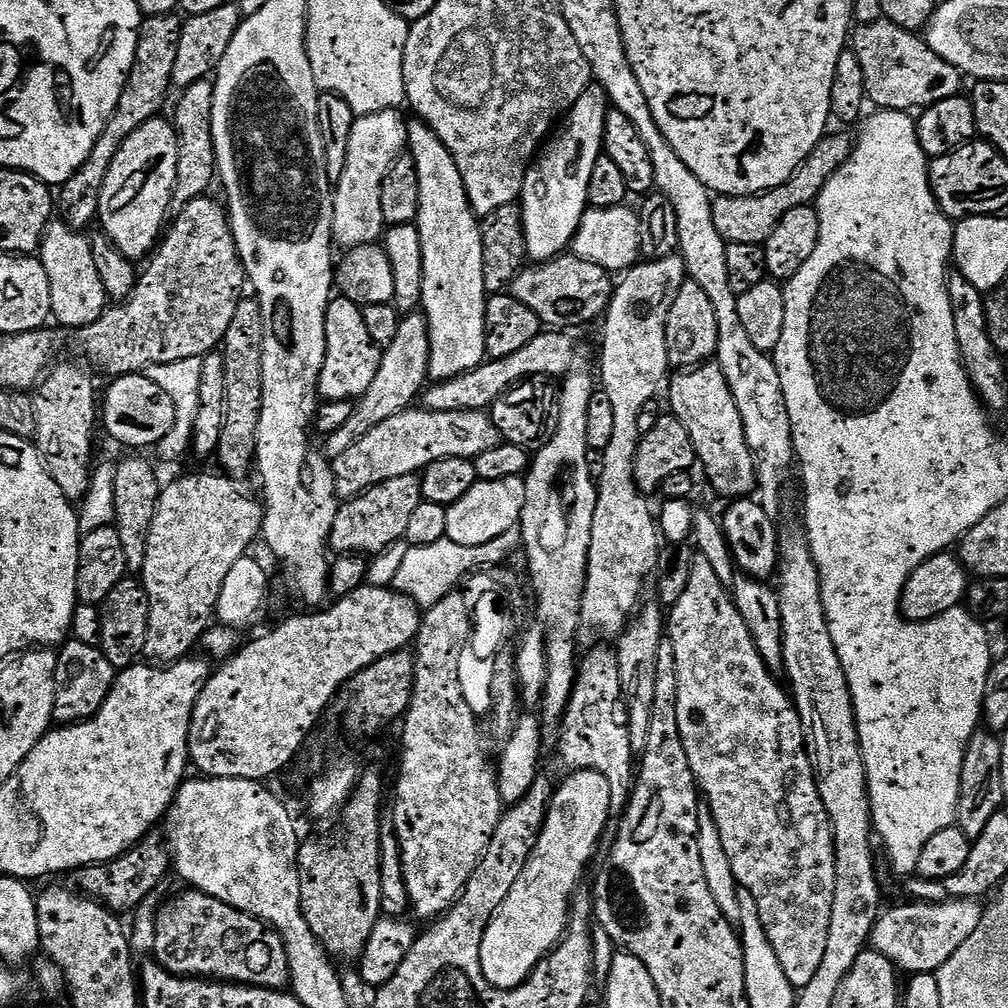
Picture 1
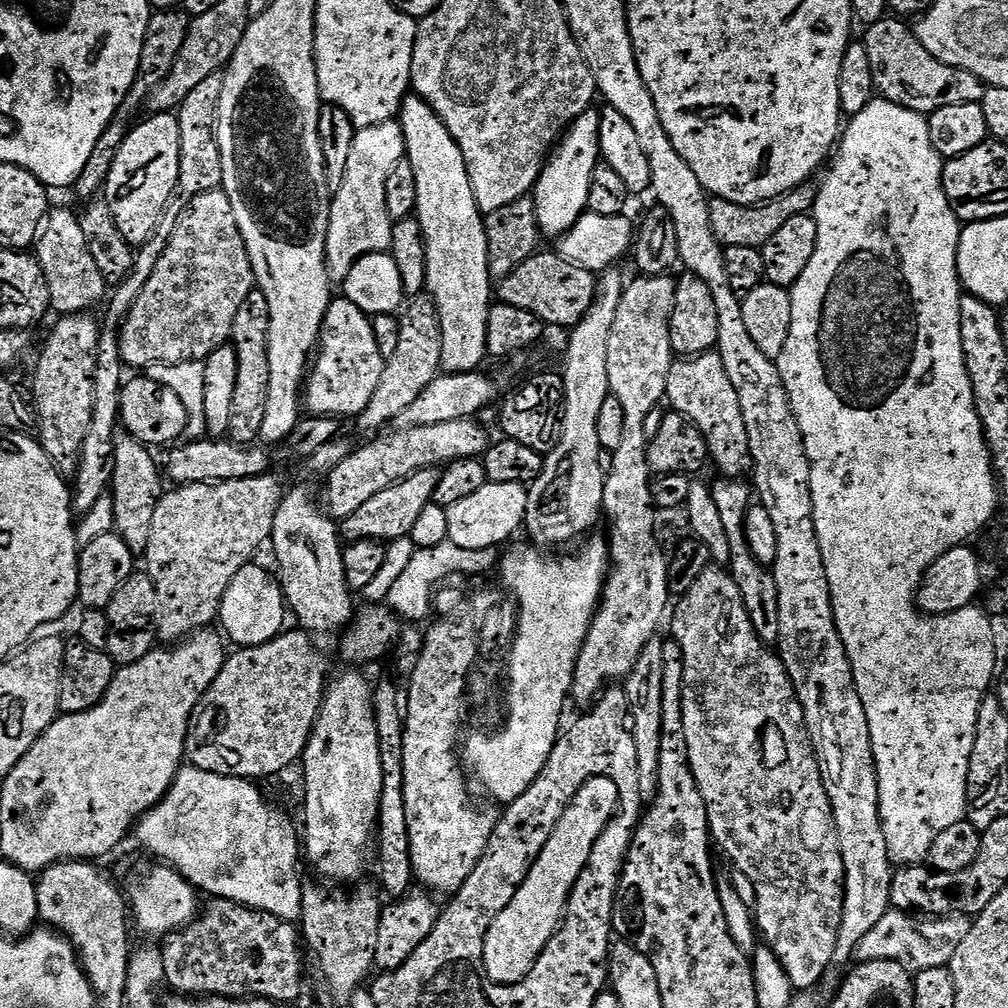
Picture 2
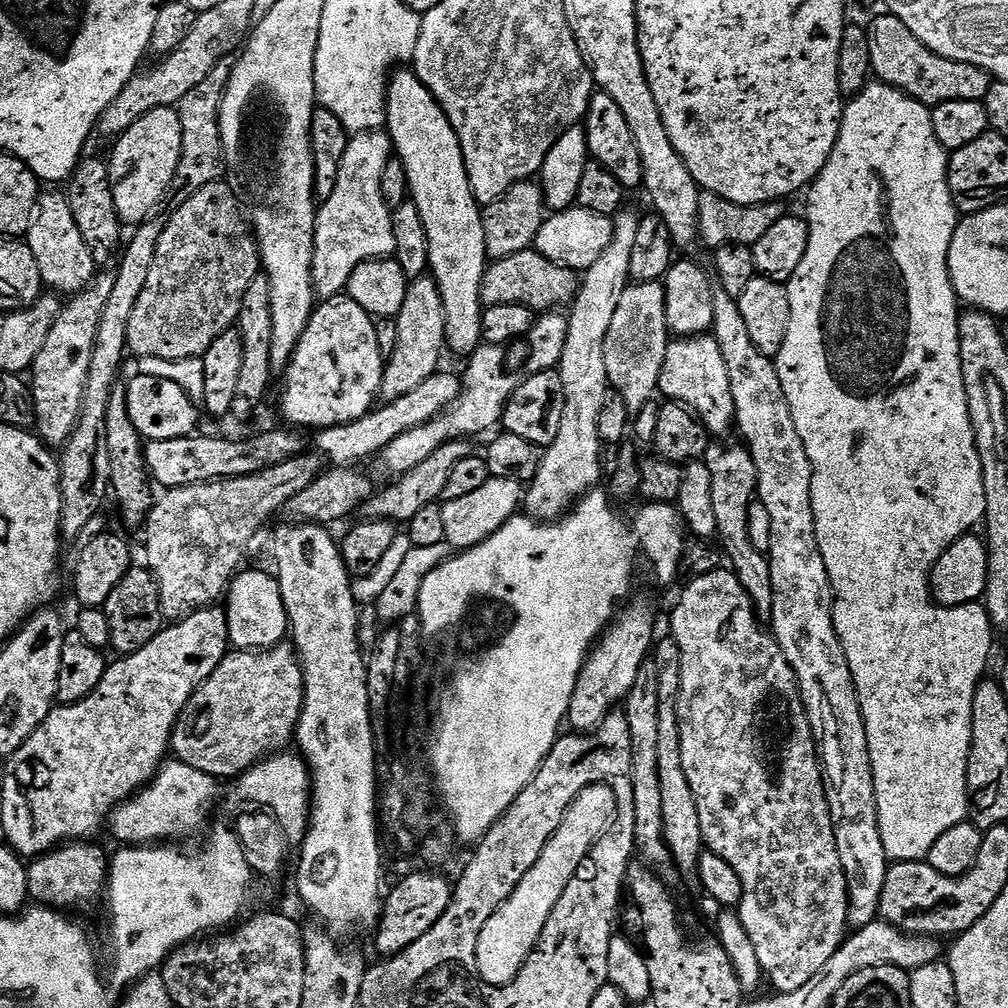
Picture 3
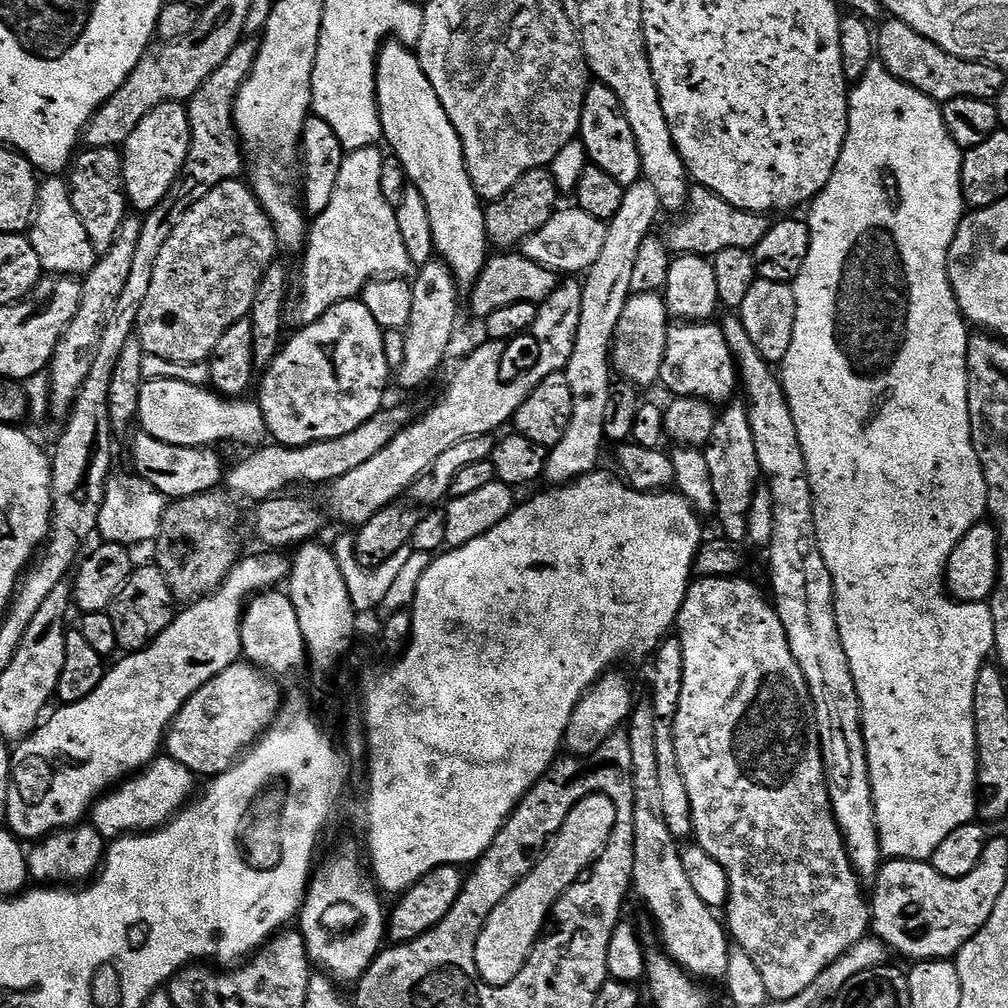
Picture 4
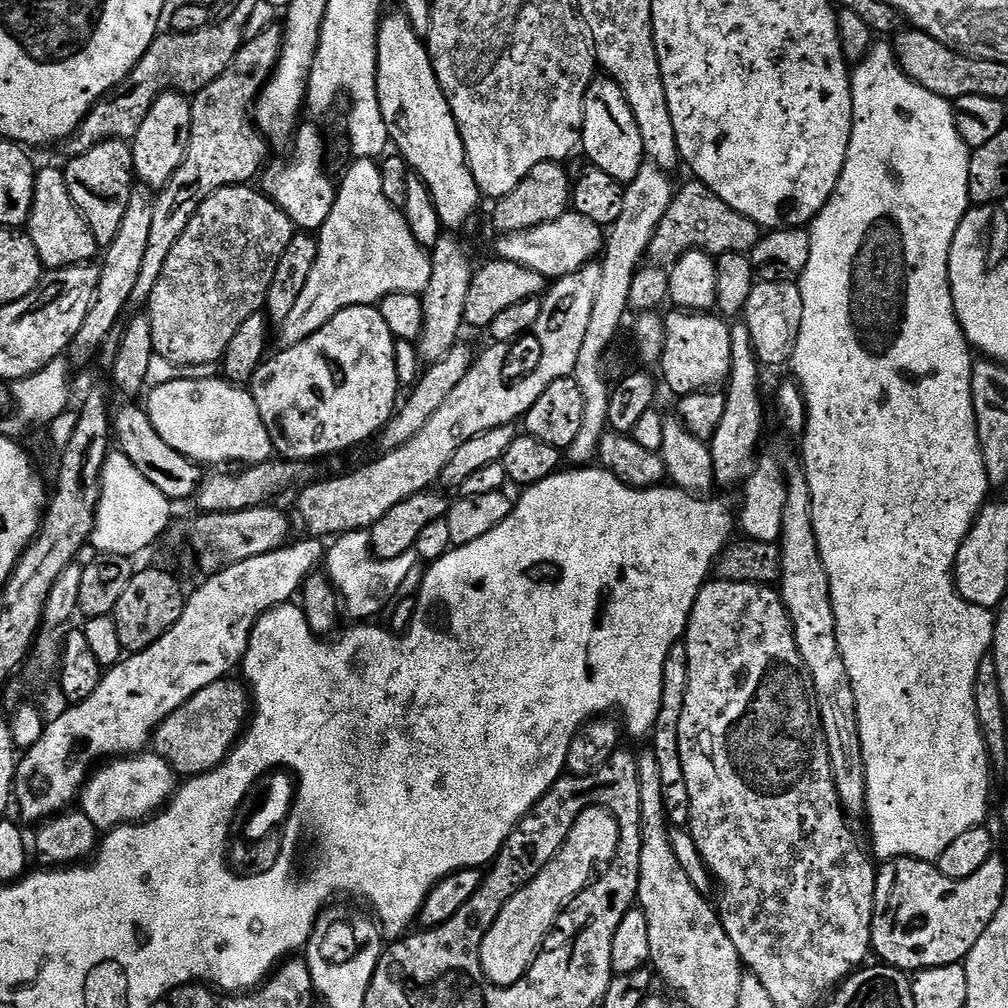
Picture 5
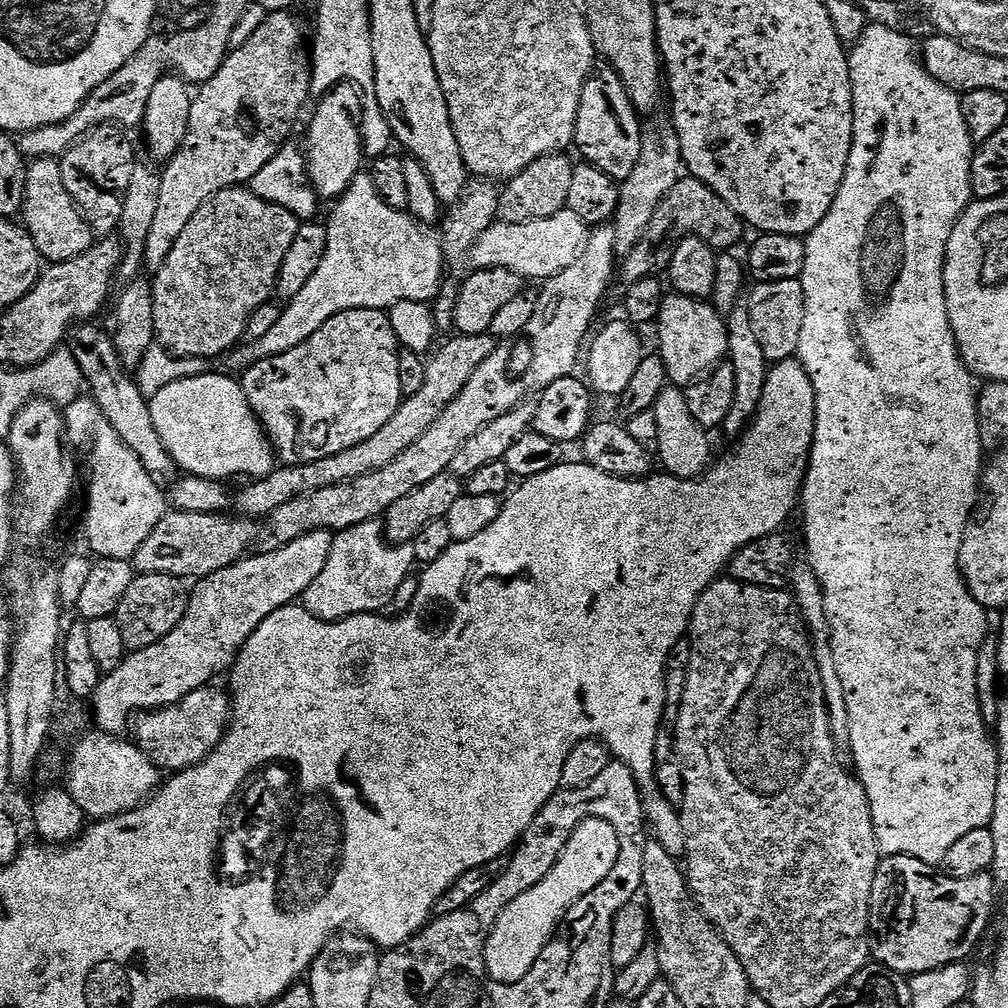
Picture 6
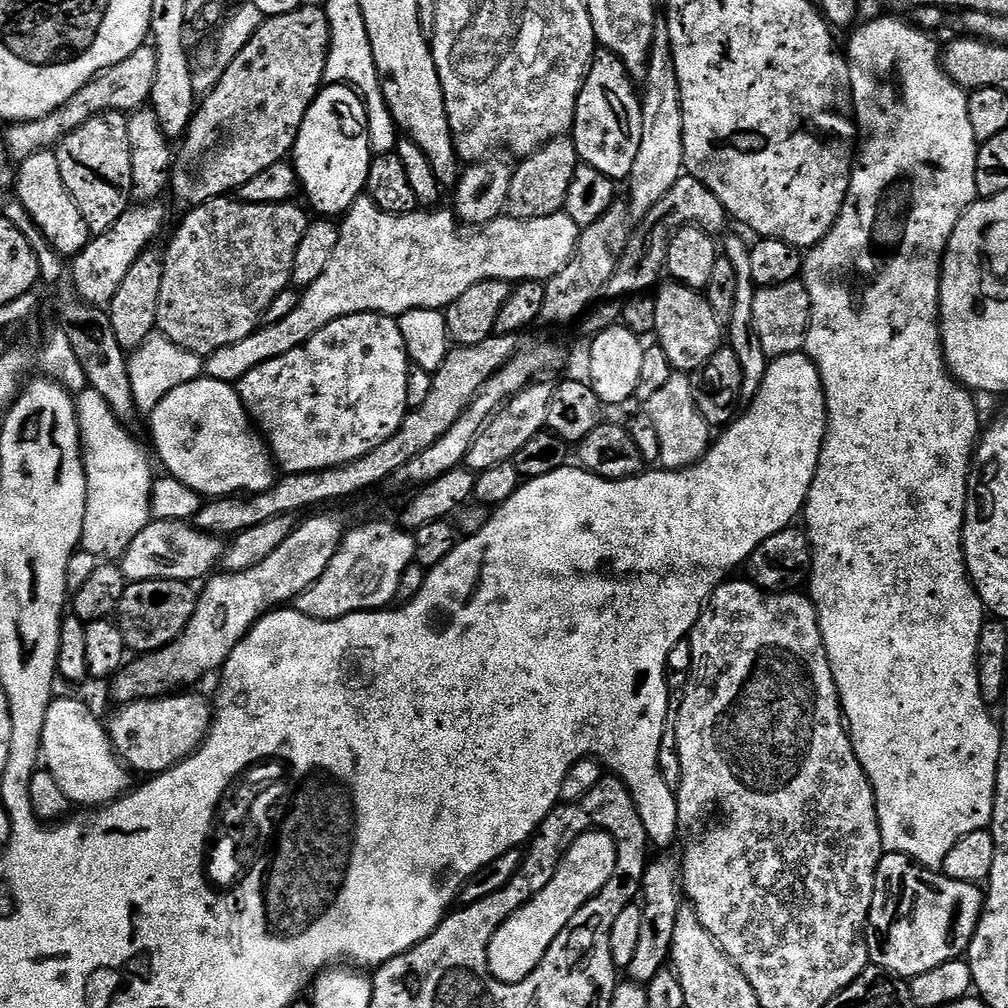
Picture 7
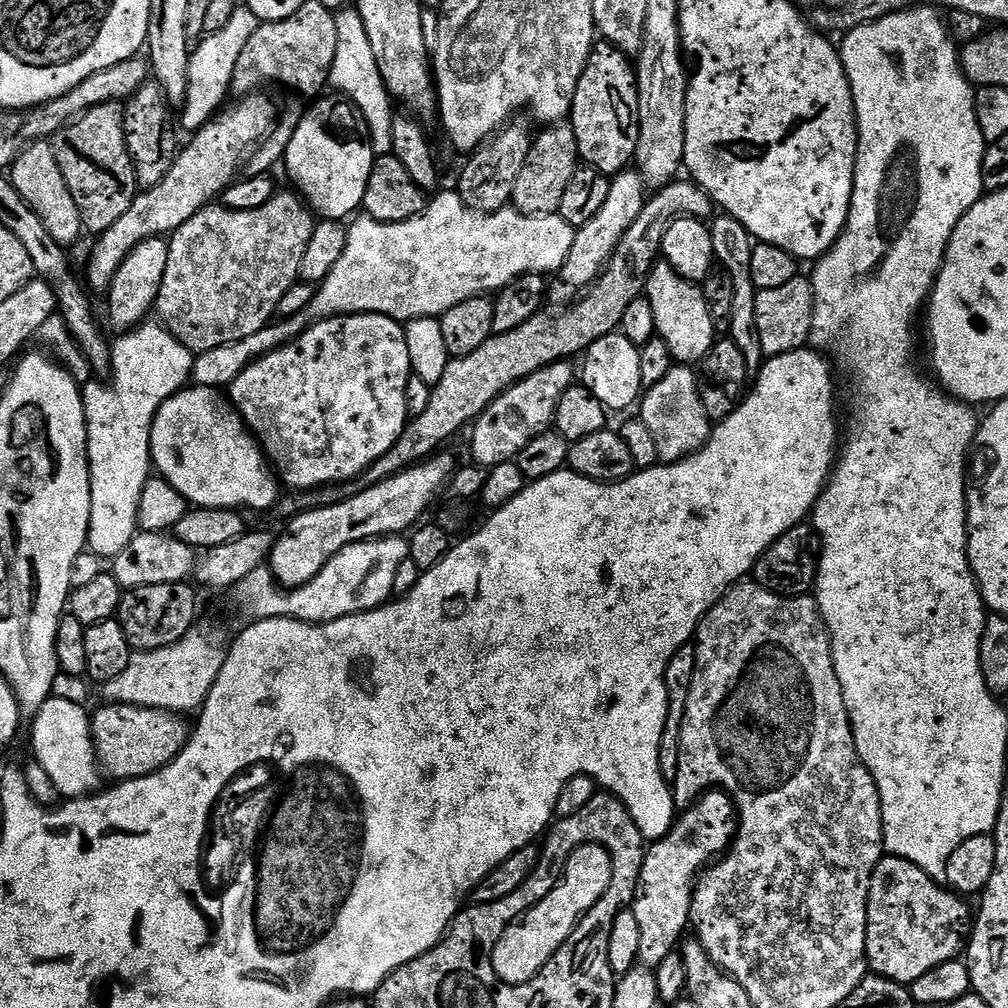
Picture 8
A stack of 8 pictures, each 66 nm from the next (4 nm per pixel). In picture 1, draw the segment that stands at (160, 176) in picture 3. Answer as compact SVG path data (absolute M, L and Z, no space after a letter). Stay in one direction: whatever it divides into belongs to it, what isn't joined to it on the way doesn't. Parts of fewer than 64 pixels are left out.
M164 118L146 122L118 150L102 186L98 224L126 259L143 261L157 247L169 219L168 207L174 204L177 174L176 129Z

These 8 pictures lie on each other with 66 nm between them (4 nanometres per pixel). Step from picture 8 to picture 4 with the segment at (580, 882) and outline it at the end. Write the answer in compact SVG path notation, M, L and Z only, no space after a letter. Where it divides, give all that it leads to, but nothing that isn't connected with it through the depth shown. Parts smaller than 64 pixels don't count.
M587 796L574 806L574 810L570 810L562 830L548 845L546 854L541 855L534 870L530 870L526 879L510 890L506 899L488 915L486 926L476 943L476 965L481 980L496 988L504 988L518 978L545 931L544 923L549 923L552 909L570 885L599 860L615 825L616 807L608 796Z

